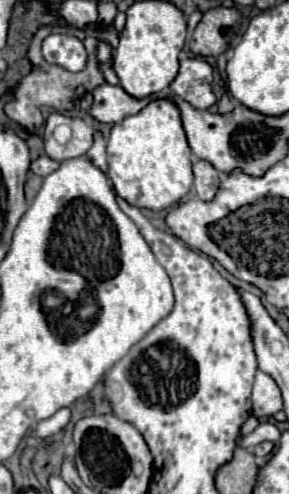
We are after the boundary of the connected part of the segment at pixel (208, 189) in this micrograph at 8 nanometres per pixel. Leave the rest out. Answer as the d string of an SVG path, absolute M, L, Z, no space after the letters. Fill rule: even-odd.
M206 160L194 162L194 188L200 200L212 200L218 190L218 184L220 184L218 170L210 162Z

